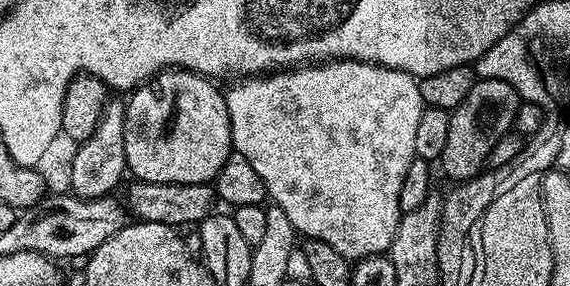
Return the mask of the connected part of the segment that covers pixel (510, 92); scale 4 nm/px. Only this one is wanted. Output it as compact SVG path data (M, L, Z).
M478 79L468 89L468 97L450 112L448 142L440 160L442 171L453 181L473 179L487 166L486 158L492 153L492 145L510 132L520 102L519 88L499 79Z

